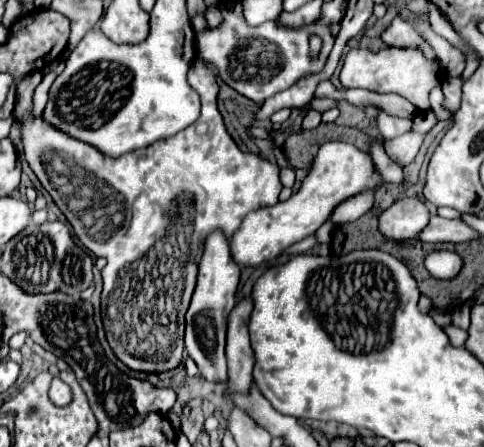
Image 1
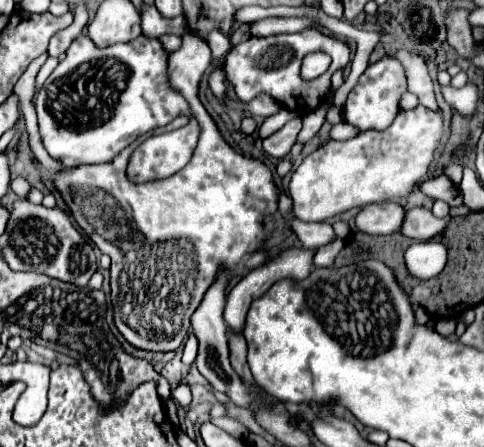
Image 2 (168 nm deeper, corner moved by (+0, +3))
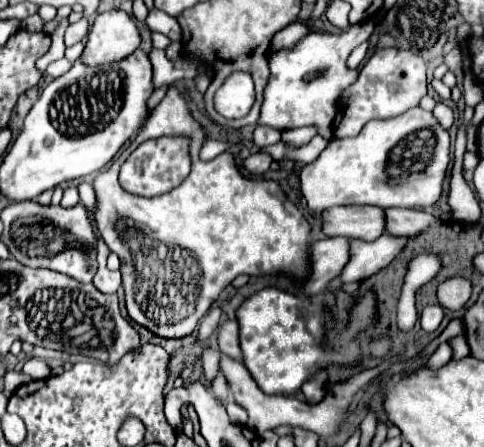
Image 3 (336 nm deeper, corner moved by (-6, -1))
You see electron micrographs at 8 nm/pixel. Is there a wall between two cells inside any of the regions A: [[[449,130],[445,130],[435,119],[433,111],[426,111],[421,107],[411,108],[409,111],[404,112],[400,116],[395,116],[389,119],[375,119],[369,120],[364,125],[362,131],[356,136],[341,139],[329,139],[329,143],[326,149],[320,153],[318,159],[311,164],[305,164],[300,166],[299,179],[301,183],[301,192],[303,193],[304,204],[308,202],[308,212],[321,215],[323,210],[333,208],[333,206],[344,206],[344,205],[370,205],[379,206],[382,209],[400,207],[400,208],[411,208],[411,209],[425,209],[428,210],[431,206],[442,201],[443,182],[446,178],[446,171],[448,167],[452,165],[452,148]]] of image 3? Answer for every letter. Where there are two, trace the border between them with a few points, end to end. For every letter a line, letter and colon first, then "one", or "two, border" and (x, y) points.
A: one

